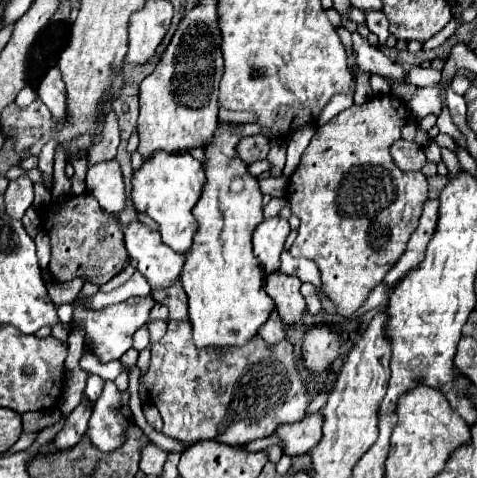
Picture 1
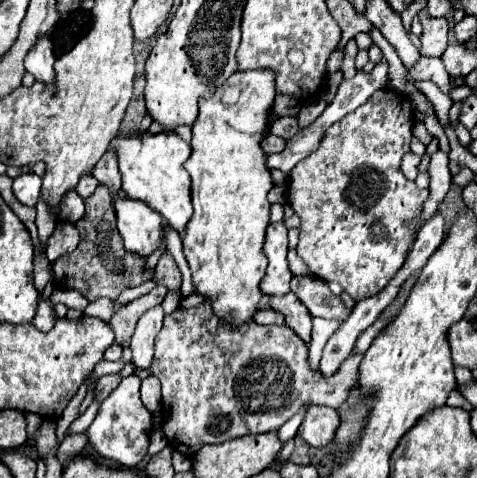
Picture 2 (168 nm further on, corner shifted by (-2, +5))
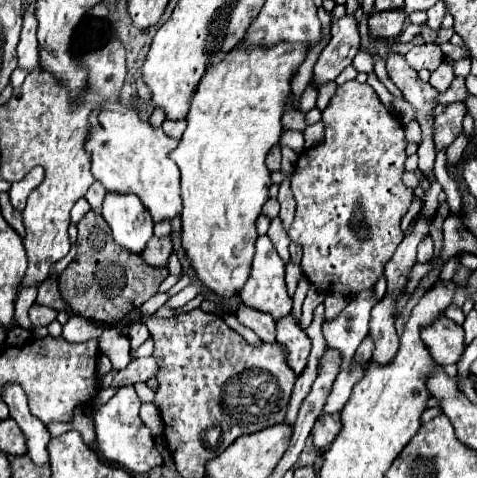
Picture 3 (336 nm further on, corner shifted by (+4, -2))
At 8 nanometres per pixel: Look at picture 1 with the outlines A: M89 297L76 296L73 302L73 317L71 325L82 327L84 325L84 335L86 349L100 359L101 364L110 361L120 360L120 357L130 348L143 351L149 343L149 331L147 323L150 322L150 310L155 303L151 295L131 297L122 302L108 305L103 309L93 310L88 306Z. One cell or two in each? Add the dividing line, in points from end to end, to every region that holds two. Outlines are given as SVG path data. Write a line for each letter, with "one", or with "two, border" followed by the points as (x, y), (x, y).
A: two, border (146, 325), (142, 324), (133, 333), (132, 347)

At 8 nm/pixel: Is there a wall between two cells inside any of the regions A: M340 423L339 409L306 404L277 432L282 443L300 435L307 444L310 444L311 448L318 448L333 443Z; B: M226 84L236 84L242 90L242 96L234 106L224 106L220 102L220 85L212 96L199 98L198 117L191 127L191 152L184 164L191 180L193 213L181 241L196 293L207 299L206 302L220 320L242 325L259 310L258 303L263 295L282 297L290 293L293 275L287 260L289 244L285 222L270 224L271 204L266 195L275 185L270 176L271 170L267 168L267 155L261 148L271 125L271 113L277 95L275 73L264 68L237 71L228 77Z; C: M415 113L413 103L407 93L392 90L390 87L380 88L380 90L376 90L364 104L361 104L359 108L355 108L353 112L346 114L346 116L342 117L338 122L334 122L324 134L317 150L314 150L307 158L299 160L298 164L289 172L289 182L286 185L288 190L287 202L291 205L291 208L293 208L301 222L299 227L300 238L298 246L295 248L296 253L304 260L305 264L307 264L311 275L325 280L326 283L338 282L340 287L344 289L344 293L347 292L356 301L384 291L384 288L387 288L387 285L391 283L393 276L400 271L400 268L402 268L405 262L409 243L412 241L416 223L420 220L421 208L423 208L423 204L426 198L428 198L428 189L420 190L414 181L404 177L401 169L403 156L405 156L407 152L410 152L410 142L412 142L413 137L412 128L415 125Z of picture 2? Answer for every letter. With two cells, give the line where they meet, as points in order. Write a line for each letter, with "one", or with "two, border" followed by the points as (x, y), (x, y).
A: two, border (309, 405), (297, 429), (297, 434)
B: two, border (269, 223), (262, 244), (266, 259), (265, 275), (259, 283), (262, 295)
C: one

